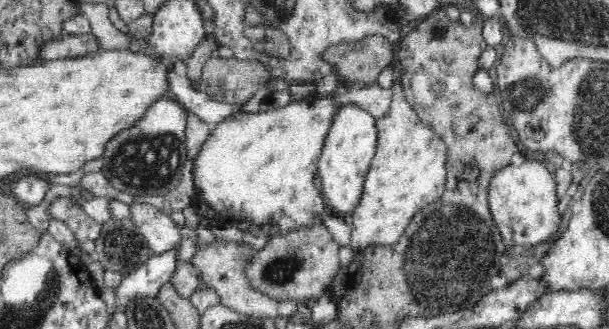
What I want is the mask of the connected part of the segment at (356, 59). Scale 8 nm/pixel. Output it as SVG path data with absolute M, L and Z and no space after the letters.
M374 34L352 43L331 45L325 59L333 63L336 74L349 86L356 82L367 86L376 81L385 68L394 65L397 43Z

